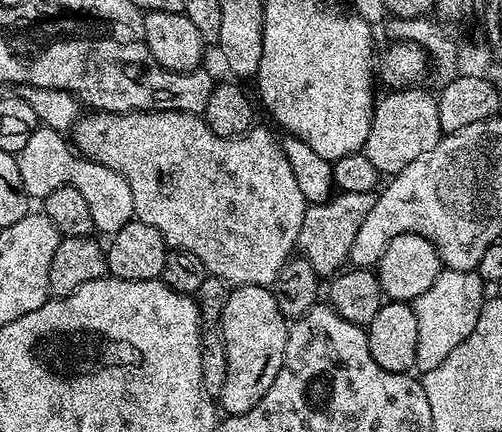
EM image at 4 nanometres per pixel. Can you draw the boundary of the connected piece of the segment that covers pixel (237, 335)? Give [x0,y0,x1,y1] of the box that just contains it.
[219,284,290,416]

